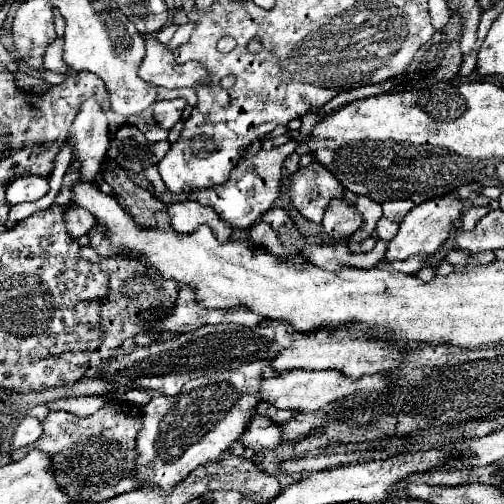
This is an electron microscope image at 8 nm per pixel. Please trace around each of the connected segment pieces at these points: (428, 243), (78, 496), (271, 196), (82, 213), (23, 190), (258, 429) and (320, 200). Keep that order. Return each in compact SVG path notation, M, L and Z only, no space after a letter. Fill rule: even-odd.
M448 193L416 205L400 223L398 235L390 241L390 247L386 251L386 261L404 261L414 253L424 253L426 257L436 253L442 247L442 243L448 239L454 223L462 217L462 209L464 209L464 203L458 199L456 193Z
M106 401L90 417L74 417L65 411L50 412L42 421L42 437L27 448L46 451L58 469L56 481L66 487L74 503L108 501L120 493L136 489L136 435L142 429L142 411L128 401ZM84 453L84 459L76 459Z
M290 139L288 143L284 143L272 151L262 149L250 157L242 157L238 161L238 165L232 169L232 175L226 183L222 183L218 187L210 187L210 189L192 191L188 197L194 201L200 201L202 205L212 207L220 215L220 219L224 219L232 227L246 229L246 227L254 225L272 207L272 203L280 191L284 159L288 155L292 155L296 151L296 147L298 147L298 143L294 139Z
M76 205L66 209L64 219L66 219L66 229L74 239L80 237L80 235L86 235L96 225L94 215L86 213L86 209L78 209Z
M30 175L30 177L20 177L12 181L6 189L6 199L10 201L10 205L16 205L24 201L36 201L44 197L48 191L50 191L50 185L46 177Z
M254 415L240 441L256 453L264 449L276 449L282 443L282 425L274 425L274 421L270 421L268 417Z
M312 161L308 167L298 169L290 181L294 207L314 223L322 221L324 211L334 197L344 197L344 187L318 161Z

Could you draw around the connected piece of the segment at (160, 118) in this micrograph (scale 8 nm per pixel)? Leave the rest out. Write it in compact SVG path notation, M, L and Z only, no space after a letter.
M170 99L170 101L156 101L154 103L154 115L156 115L156 123L164 129L172 129L180 117L182 111L186 107L186 99Z

